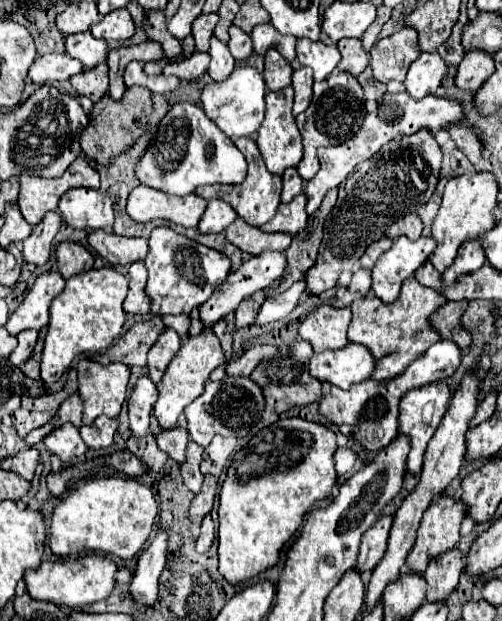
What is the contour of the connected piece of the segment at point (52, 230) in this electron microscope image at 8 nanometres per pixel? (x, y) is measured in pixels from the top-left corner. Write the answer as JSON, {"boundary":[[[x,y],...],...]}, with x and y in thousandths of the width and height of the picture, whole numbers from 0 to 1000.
{"boundary":[[[100,341],[88,354],[68,367],[68,374],[48,386],[48,419],[72,428],[88,428],[104,409],[104,386],[124,364],[124,351],[116,341]]]}

